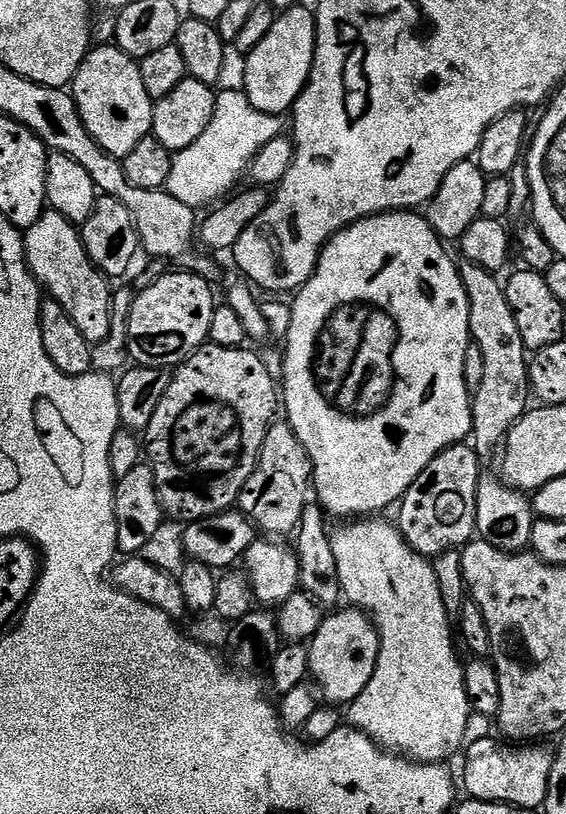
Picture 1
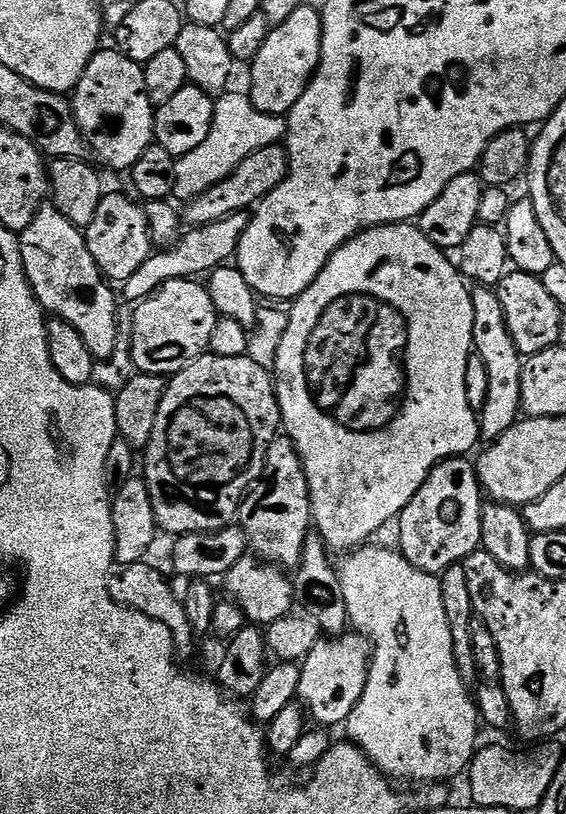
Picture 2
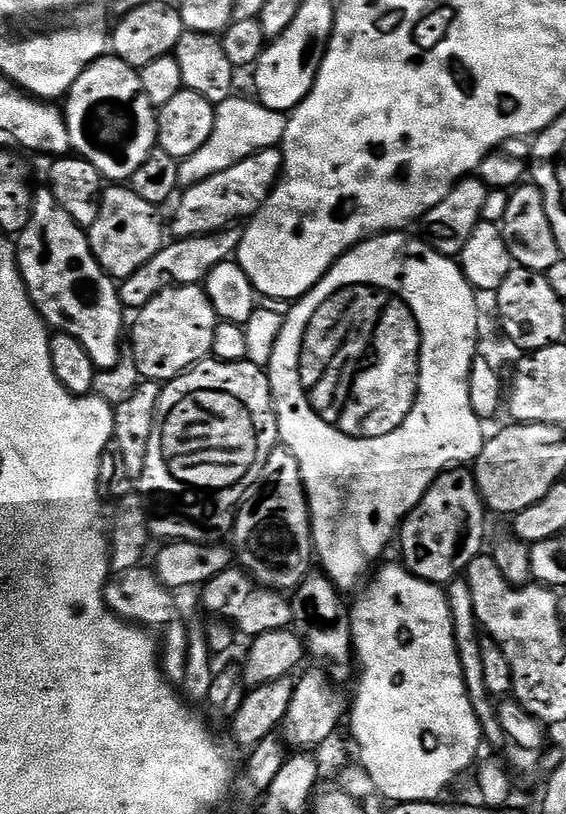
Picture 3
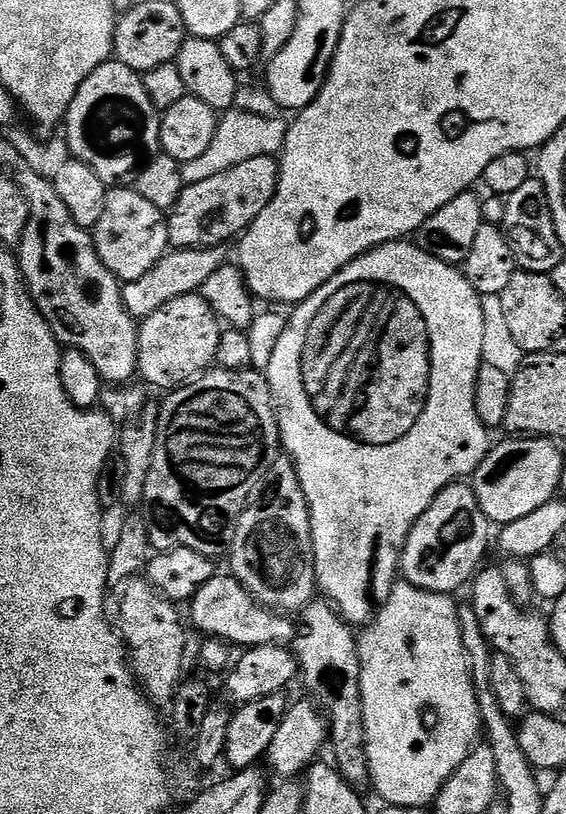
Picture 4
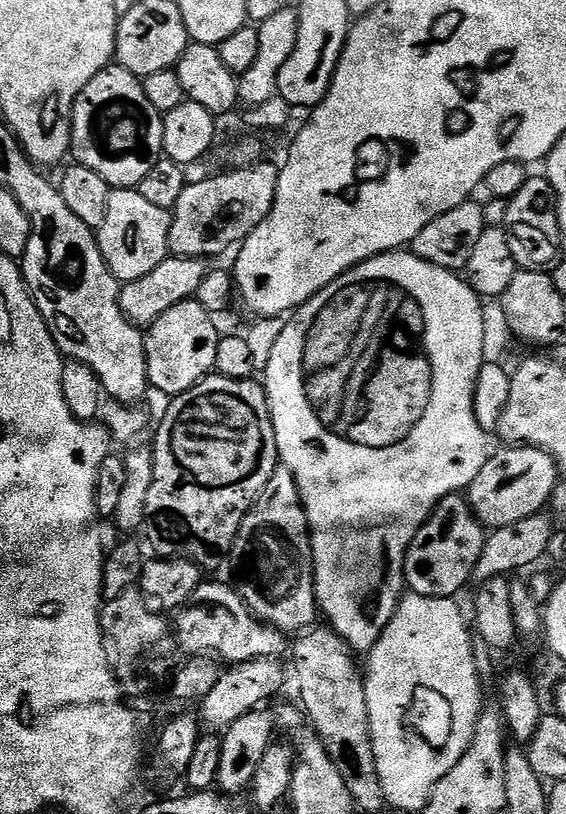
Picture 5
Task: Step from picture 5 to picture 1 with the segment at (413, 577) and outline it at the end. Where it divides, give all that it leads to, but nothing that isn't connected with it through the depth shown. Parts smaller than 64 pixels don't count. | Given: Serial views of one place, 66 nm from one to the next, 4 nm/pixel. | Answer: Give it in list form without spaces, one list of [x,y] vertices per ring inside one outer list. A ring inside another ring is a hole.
[[[461,442],[438,453],[430,466],[418,474],[398,504],[400,533],[417,554],[435,558],[444,552],[455,552],[476,536],[476,495],[481,471],[482,461],[475,447]]]

